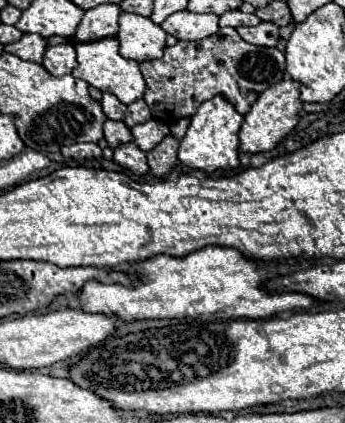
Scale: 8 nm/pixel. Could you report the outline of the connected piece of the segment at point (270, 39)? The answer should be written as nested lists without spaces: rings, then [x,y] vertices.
[[[259,22],[257,26],[241,26],[239,36],[255,46],[275,46],[279,40],[279,26],[273,22]]]

